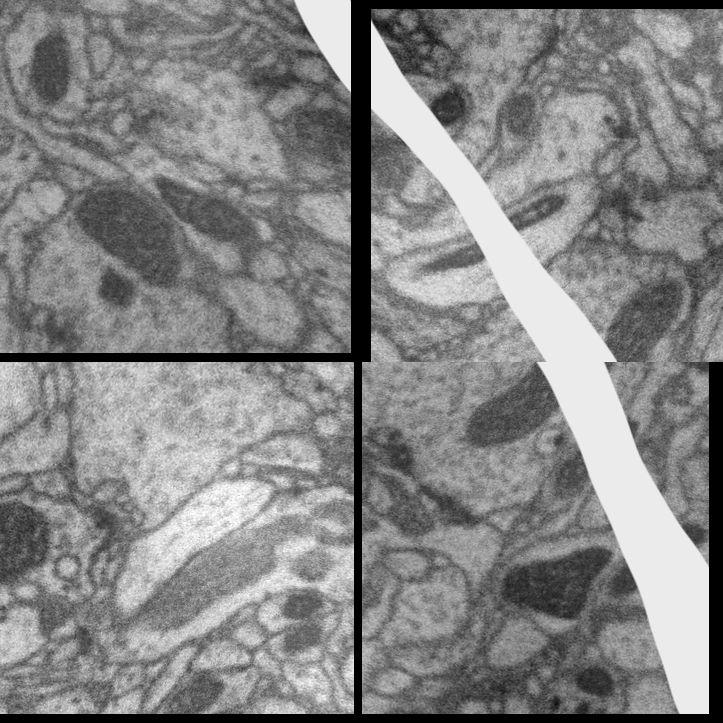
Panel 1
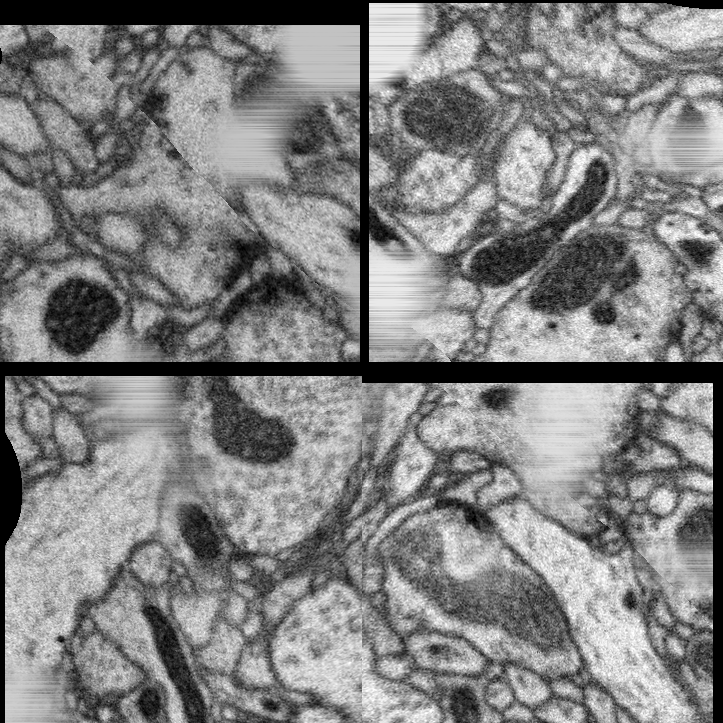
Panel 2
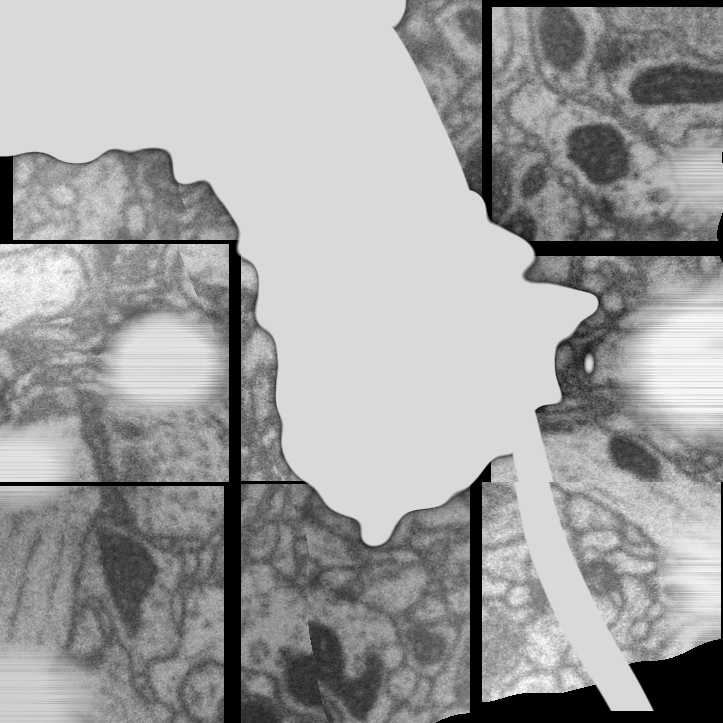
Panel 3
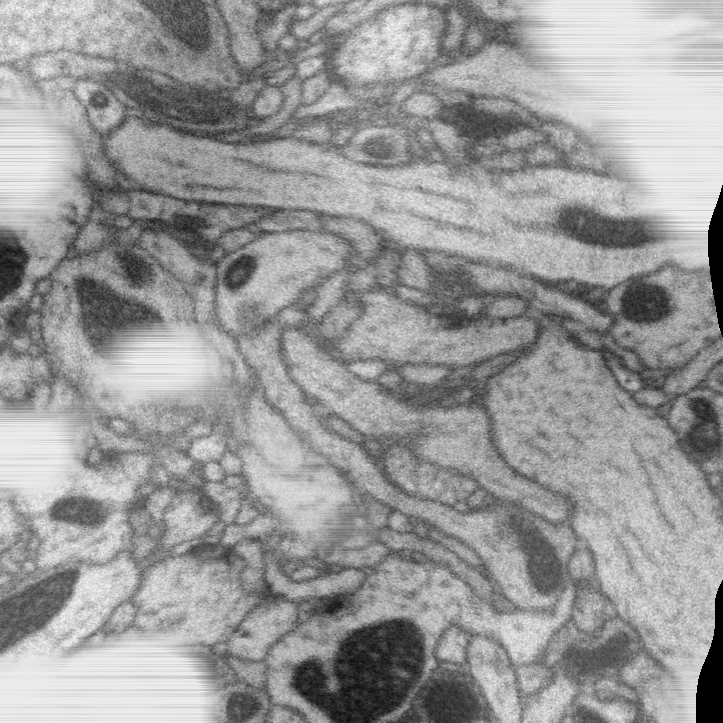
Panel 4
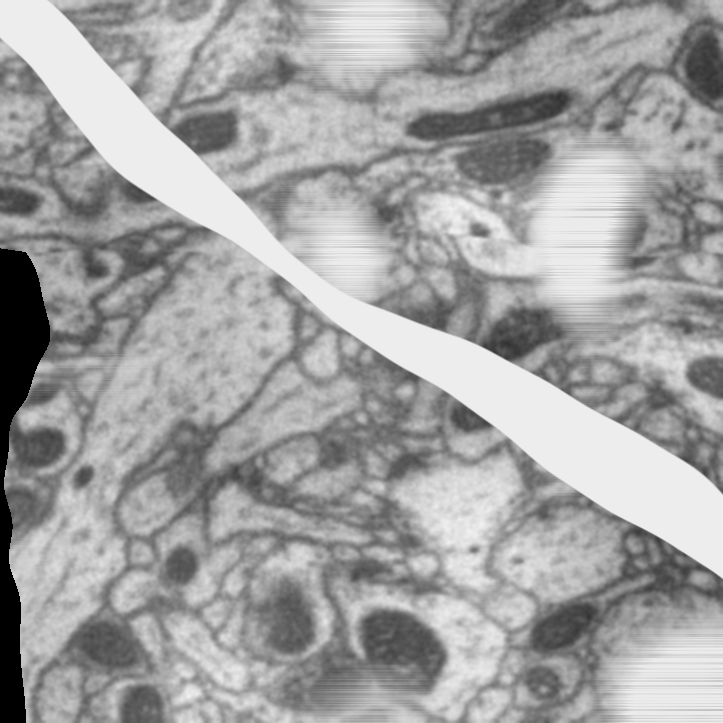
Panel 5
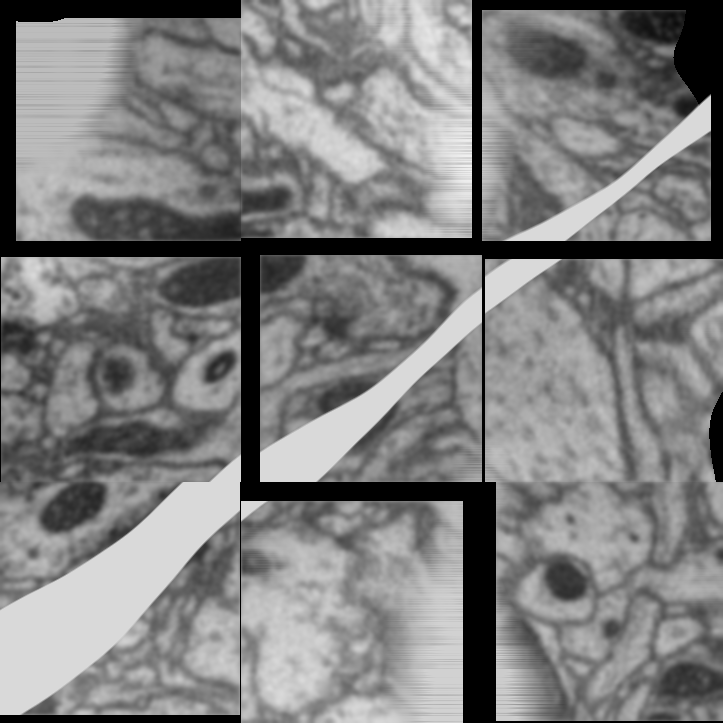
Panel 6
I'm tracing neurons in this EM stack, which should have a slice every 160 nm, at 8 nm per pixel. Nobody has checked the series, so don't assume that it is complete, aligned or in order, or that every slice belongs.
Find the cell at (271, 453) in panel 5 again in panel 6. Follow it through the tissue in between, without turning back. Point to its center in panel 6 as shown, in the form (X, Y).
(509, 545)

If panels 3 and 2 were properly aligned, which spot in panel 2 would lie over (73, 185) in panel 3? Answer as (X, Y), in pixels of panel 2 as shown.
(175, 95)

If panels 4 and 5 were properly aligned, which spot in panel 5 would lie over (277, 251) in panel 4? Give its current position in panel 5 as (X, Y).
(427, 191)

